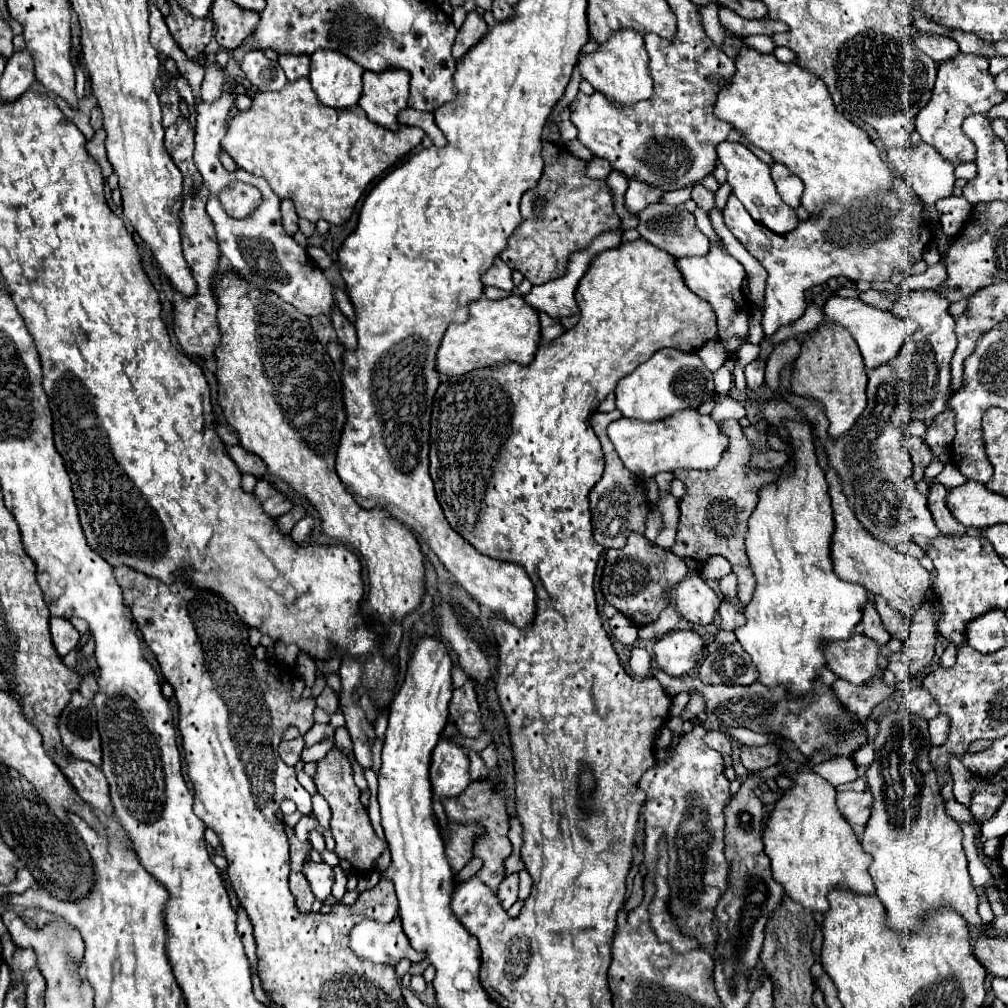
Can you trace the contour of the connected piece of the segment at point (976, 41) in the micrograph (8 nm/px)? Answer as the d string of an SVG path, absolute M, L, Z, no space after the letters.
M952 30L950 36L958 42L960 50L964 54L976 54L976 56L984 56L984 58L994 58L996 56L996 50L990 42L984 42L980 38L976 38L976 34L964 34L960 30Z

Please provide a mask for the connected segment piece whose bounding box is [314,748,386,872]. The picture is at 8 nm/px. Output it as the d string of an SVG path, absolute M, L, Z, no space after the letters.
M332 748L326 758L318 762L316 774L314 774L314 784L318 794L324 796L324 800L330 804L332 810L332 836L336 840L336 854L338 858L350 860L356 872L370 872L376 858L386 850L386 844L376 838L374 828L370 824L366 808L360 804L360 788L352 780L352 766L348 758L338 750Z

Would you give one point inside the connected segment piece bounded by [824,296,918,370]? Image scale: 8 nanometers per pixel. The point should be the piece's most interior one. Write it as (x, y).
(879, 334)

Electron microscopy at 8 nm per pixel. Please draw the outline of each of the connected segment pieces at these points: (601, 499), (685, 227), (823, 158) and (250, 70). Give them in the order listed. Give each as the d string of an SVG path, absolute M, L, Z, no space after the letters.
M612 410L612 412L596 412L592 418L590 418L590 424L596 432L596 436L600 438L602 442L602 450L604 450L604 456L606 456L606 468L604 468L604 474L600 478L600 482L592 488L592 492L588 494L588 500L590 500L590 514L592 514L592 530L594 530L594 540L598 544L602 544L606 550L608 548L620 548L626 544L626 538L630 532L644 532L644 520L646 520L646 514L648 514L648 502L646 502L646 496L644 496L644 490L642 486L638 484L638 478L622 466L622 462L618 460L618 454L606 434L606 426L614 420L622 418L620 410Z
M662 202L650 204L646 206L640 214L638 214L638 232L642 238L646 238L648 242L652 242L654 246L666 250L668 254L676 256L676 258L684 258L684 256L704 256L708 254L708 238L698 230L696 222L694 222L694 214L688 212L684 206L668 206Z
M748 46L740 48L738 56L734 58L734 64L736 64L736 72L732 80L722 80L720 76L712 76L712 82L720 86L720 92L714 102L714 116L718 120L728 122L732 128L740 130L750 144L768 152L774 158L774 162L784 164L790 172L794 172L804 182L806 188L804 188L804 196L800 198L800 204L810 214L820 214L826 200L838 202L842 206L850 206L854 200L862 200L874 194L874 190L894 188L892 170L880 158L878 148L872 144L872 140L860 126L852 124L836 110L828 94L828 88L818 76L808 74L804 68L800 68L794 62L782 64L776 60L774 54L762 54Z
M248 52L240 64L242 72L260 92L266 90L282 90L288 82L284 70L278 62L272 62L264 56L264 52Z

